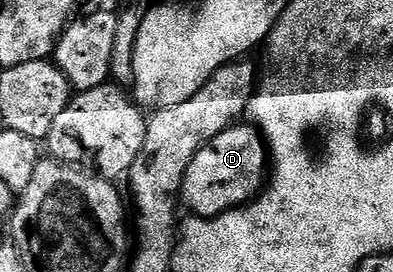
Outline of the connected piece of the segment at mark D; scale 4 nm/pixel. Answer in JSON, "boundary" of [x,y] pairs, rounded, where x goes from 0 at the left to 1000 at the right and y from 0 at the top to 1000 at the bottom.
{"boundary":[[[603,452],[580,474],[570,489],[560,489],[550,507],[534,522],[524,540],[514,540],[514,555],[504,555],[504,570],[494,570],[494,585],[483,599],[483,614],[473,629],[473,658],[468,662],[468,706],[463,713],[466,750],[481,754],[494,779],[501,783],[501,801],[509,805],[537,805],[542,798],[555,798],[578,787],[585,768],[606,768],[613,754],[628,754],[634,739],[644,735],[674,691],[677,680],[677,640],[687,621],[687,566],[677,544],[677,522],[662,496],[662,478],[651,471],[649,460],[639,452]]]}

